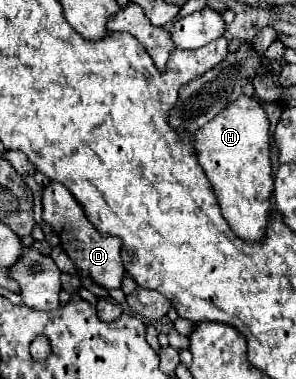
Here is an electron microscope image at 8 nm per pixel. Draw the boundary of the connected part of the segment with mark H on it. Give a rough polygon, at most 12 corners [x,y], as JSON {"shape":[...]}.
{"shape":[[246,94],[194,136],[222,216],[262,240],[270,122]]}

